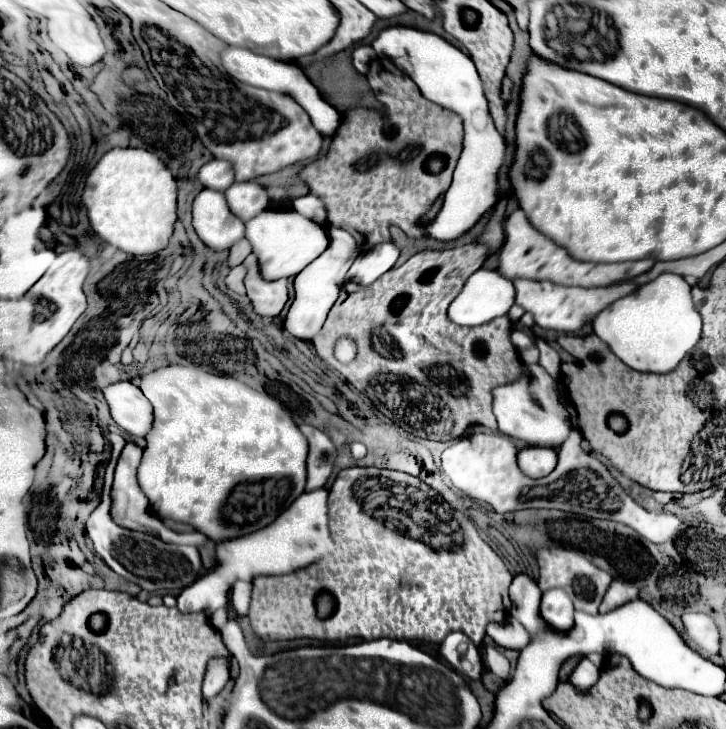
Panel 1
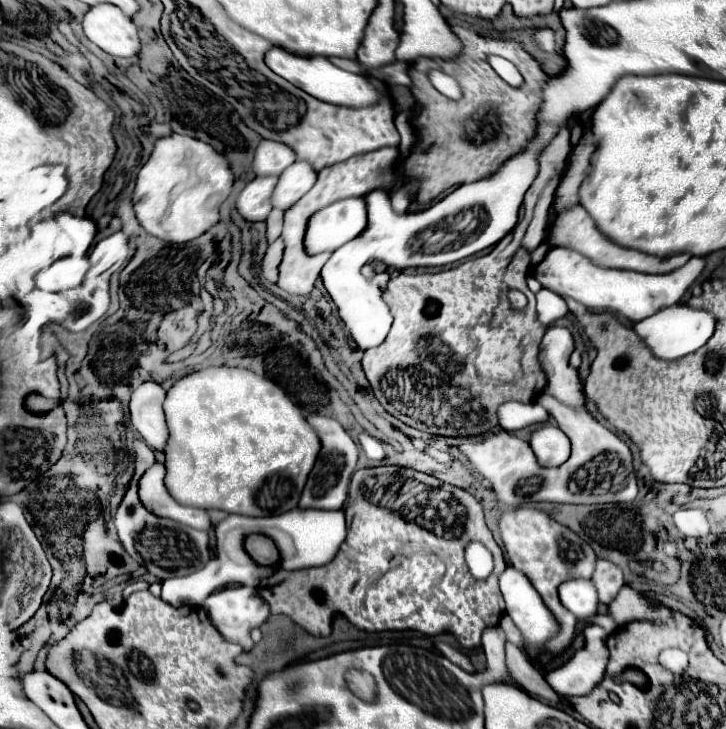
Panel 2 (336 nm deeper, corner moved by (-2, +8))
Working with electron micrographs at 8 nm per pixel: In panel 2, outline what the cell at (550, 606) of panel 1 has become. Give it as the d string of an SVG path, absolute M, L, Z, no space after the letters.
M591 579L565 581L563 585L559 585L559 599L571 613L575 613L581 619L597 613L599 599Z

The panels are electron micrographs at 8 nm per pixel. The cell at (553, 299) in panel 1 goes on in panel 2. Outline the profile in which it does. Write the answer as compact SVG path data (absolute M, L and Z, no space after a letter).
M553 247L545 261L533 267L535 277L541 281L543 287L555 291L557 295L573 297L575 301L583 303L591 311L613 311L621 313L629 321L637 323L641 319L647 319L655 315L657 311L671 307L679 303L679 299L685 295L685 291L691 287L691 283L703 273L705 269L705 257L693 257L683 269L677 269L675 273L667 275L645 275L637 271L623 271L623 269L607 269L595 265L589 257L575 253L573 249Z

